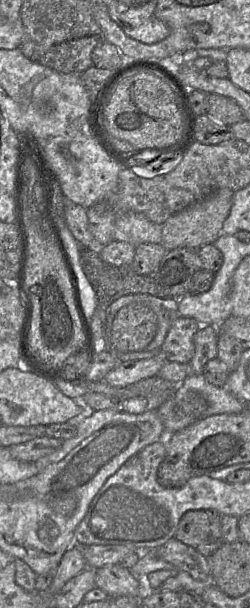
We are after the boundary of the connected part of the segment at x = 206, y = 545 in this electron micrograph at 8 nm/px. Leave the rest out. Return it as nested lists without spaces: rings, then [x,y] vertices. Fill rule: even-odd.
[[[213,510],[188,511],[181,517],[174,538],[209,557],[225,543],[222,515]]]

